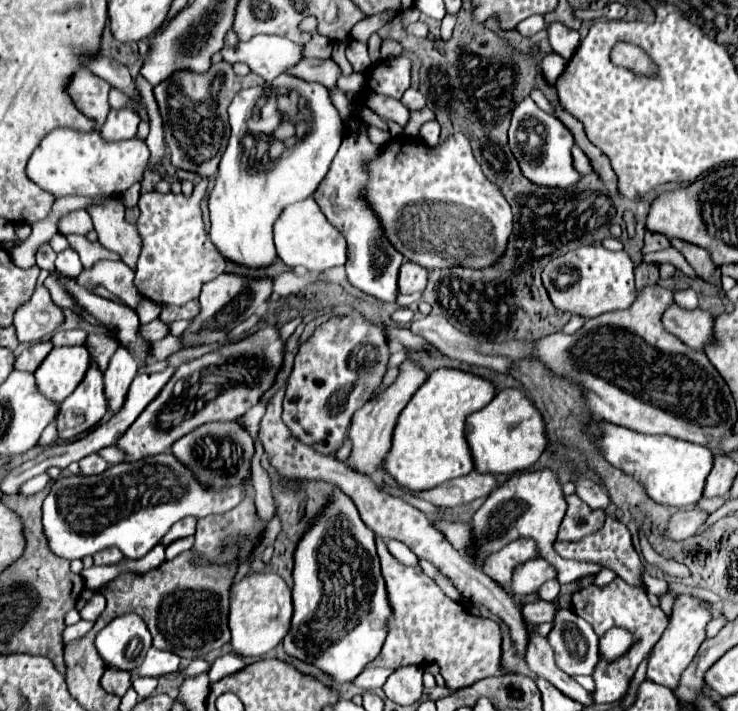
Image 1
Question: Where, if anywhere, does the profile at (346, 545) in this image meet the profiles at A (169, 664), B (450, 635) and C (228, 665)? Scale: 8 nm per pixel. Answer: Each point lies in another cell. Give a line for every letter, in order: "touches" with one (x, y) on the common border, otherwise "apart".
A: apart
B: touches (387, 600)
C: apart

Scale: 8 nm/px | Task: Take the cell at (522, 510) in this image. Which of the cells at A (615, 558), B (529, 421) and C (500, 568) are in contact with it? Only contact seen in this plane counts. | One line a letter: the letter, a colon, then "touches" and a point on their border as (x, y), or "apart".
A: touches (565, 558)
B: touches (520, 472)
C: touches (513, 541)

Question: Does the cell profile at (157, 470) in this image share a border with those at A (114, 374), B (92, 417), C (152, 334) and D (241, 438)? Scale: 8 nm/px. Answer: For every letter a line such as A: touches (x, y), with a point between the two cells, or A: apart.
A: apart
B: apart
C: apart
D: touches (198, 482)

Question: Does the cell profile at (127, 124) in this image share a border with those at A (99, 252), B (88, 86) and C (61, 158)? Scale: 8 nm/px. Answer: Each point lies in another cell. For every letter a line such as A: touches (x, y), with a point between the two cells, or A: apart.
A: apart
B: touches (104, 120)
C: touches (114, 142)

